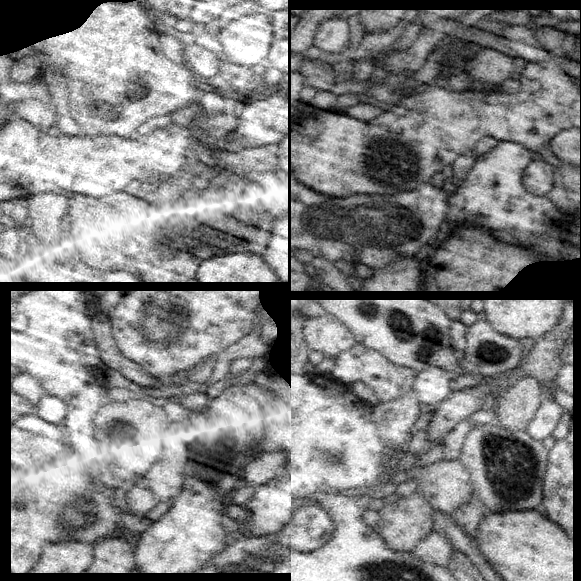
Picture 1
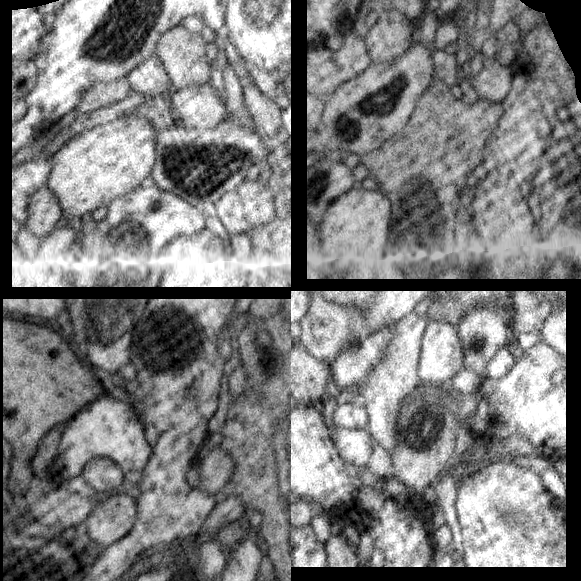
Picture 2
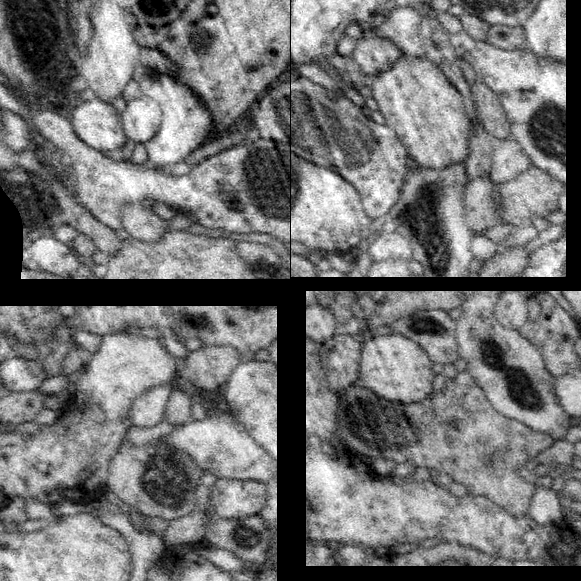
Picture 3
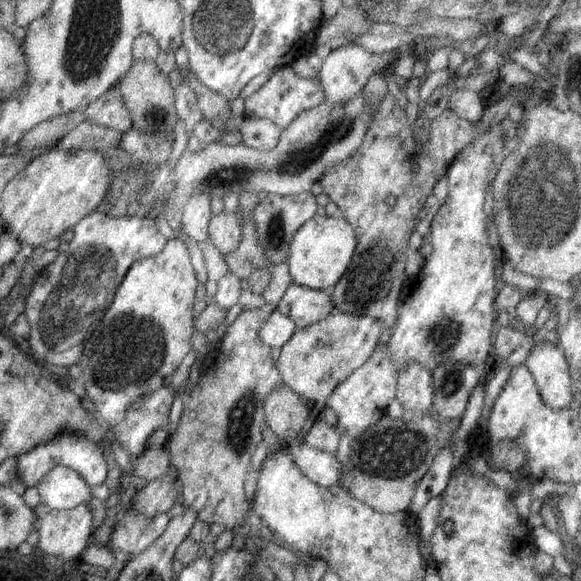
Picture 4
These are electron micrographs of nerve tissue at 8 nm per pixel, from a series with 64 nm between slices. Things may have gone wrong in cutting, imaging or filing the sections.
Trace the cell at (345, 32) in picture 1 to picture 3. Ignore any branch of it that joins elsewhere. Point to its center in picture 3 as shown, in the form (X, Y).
(317, 322)

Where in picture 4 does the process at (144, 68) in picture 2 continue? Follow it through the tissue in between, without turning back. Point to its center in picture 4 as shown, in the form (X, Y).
(110, 110)

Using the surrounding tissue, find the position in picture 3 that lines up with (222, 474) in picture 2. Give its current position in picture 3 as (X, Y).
(148, 237)

